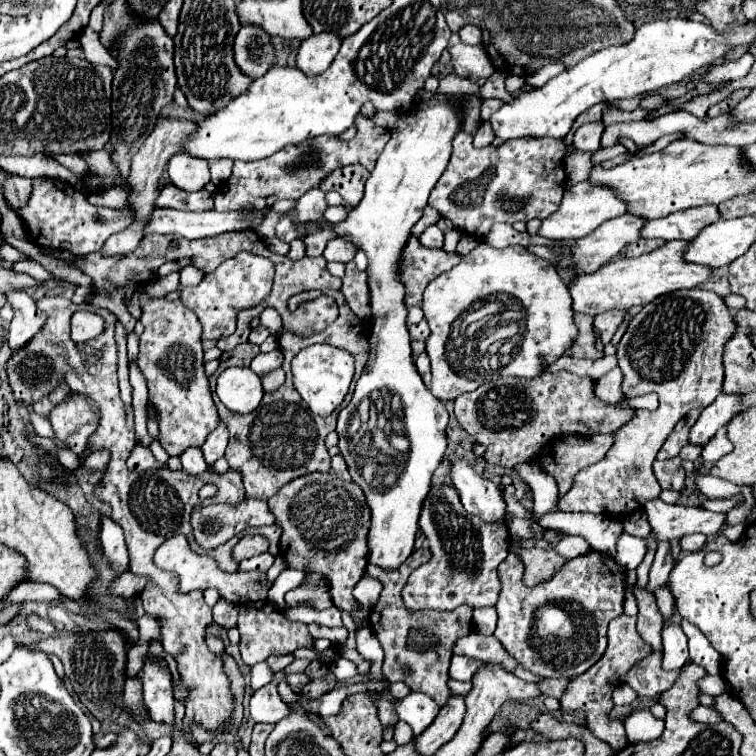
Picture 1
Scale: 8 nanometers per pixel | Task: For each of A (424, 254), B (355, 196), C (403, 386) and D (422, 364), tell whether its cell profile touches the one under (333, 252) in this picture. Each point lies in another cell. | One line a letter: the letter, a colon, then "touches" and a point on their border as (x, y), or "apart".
A: apart
B: apart
C: touches (349, 241)
D: apart

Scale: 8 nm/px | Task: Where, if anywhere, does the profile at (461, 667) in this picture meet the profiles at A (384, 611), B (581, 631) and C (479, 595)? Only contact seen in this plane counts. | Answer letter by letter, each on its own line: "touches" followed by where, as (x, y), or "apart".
A: touches (449, 666)
B: apart
C: apart

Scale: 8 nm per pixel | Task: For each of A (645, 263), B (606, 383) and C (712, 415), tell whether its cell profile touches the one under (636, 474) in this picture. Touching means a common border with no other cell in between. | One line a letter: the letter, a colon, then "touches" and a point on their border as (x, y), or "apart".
A: touches (670, 292)
B: touches (622, 381)
C: touches (711, 403)

